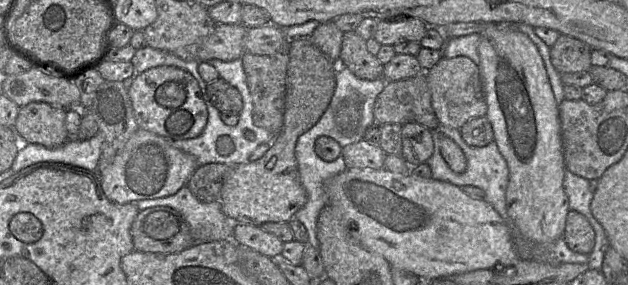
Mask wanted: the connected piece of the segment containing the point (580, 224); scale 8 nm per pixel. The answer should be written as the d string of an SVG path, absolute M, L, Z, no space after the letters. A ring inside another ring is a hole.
M570 210L566 219L563 239L572 251L589 255L595 245L595 231L584 215Z

